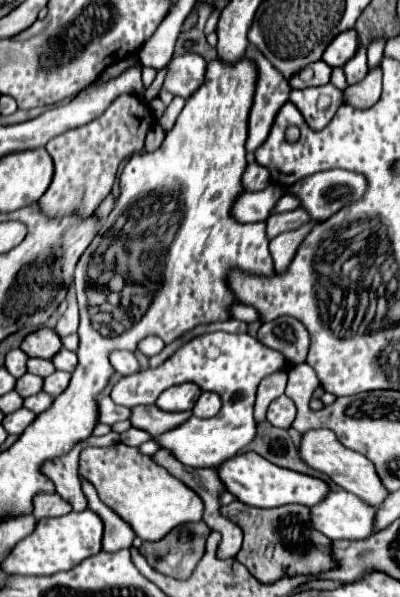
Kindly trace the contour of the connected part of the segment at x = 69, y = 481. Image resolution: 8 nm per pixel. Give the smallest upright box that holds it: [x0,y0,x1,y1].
[43,431,120,511]

